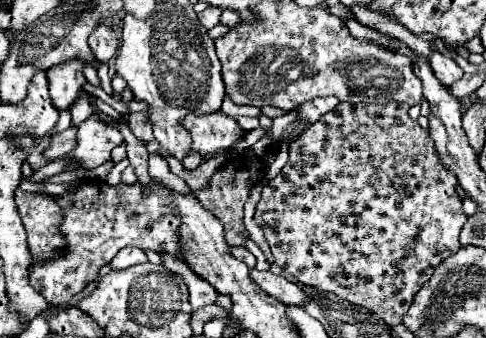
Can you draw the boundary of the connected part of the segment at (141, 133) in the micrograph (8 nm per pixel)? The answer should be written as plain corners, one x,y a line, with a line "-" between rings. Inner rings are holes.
130,113
128,119
126,119
126,125
128,125
128,129
134,133
136,139
140,139
140,141
150,141
150,139
154,139
146,113

